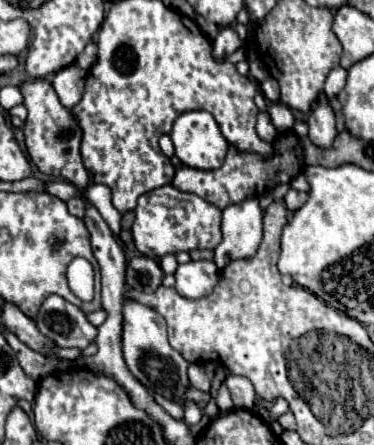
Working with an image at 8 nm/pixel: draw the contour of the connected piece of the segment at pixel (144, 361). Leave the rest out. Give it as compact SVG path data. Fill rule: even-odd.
M134 300L124 302L124 332L122 332L122 346L124 346L124 360L128 370L136 376L138 382L142 382L146 388L154 390L156 394L164 396L166 400L172 400L176 404L182 404L184 408L184 422L188 426L194 426L202 418L202 410L196 402L186 400L184 392L190 388L188 380L188 362L168 344L166 336L166 322L158 312L152 308L146 308Z

